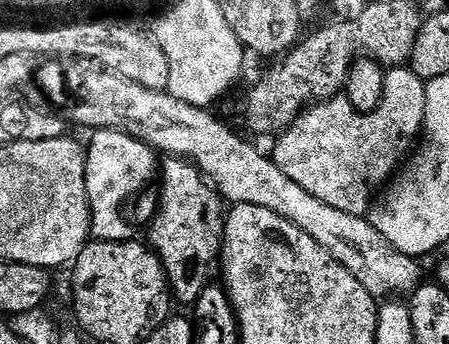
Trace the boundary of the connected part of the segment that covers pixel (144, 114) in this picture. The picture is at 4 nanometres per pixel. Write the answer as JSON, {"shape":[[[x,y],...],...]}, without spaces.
{"shape":[[[101,67],[97,74],[90,75],[85,71],[72,73],[66,81],[67,88],[73,89],[83,95],[88,102],[88,117],[94,120],[93,128],[110,129],[115,128],[120,133],[130,135],[139,141],[145,141],[152,146],[153,150],[159,151],[164,155],[175,155],[183,157],[199,167],[205,178],[214,186],[217,193],[224,198],[225,202],[232,205],[257,205],[266,207],[278,215],[285,217],[290,223],[294,223],[310,239],[314,239],[323,247],[323,249],[334,258],[370,295],[377,299],[388,299],[393,295],[391,293],[411,294],[413,290],[419,288],[422,284],[420,278],[420,265],[412,257],[407,257],[403,248],[392,244],[389,234],[380,233],[367,216],[359,217],[358,215],[346,215],[346,211],[338,211],[330,207],[330,203],[322,203],[310,191],[304,190],[294,179],[279,170],[277,162],[267,157],[264,153],[259,153],[254,146],[248,141],[243,141],[234,130],[228,125],[223,125],[218,118],[207,108],[191,105],[177,97],[171,97],[163,89],[137,89],[137,85],[129,85],[128,82],[120,83],[113,81],[110,76],[106,75],[104,67]]]}

